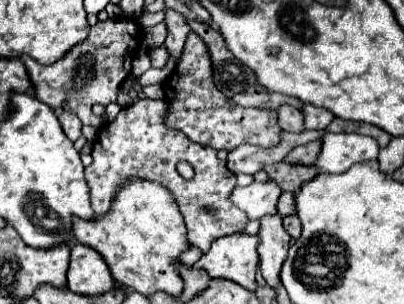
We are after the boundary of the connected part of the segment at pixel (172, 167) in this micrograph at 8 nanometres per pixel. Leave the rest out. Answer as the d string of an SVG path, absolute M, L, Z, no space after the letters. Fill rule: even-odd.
M145 98L123 108L111 124L105 124L93 146L93 162L85 168L85 178L91 190L91 208L97 216L109 210L109 202L119 184L127 182L131 176L141 180L151 180L163 184L179 204L185 218L187 240L207 252L213 240L219 236L241 232L247 224L247 216L229 202L229 194L235 188L235 174L229 172L217 160L217 150L195 144L179 130L171 130L164 124L167 104L164 100ZM179 162L189 162L195 170L191 180L185 180L177 172Z

